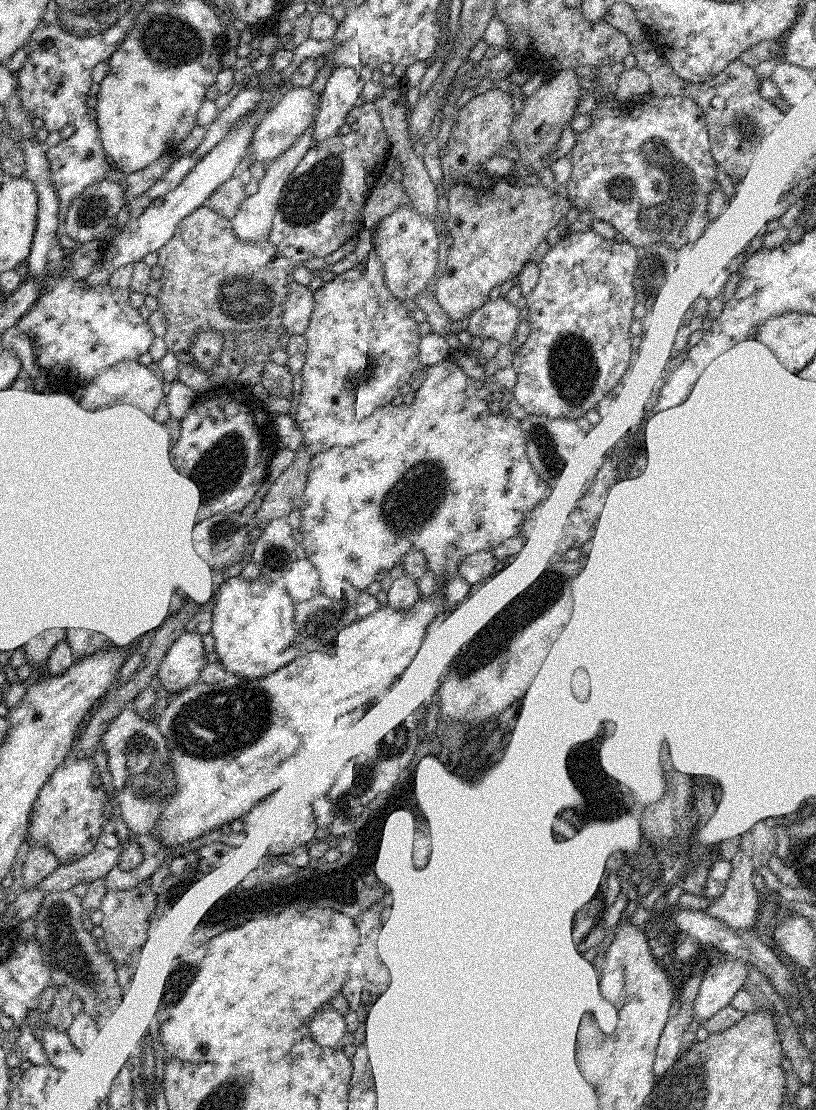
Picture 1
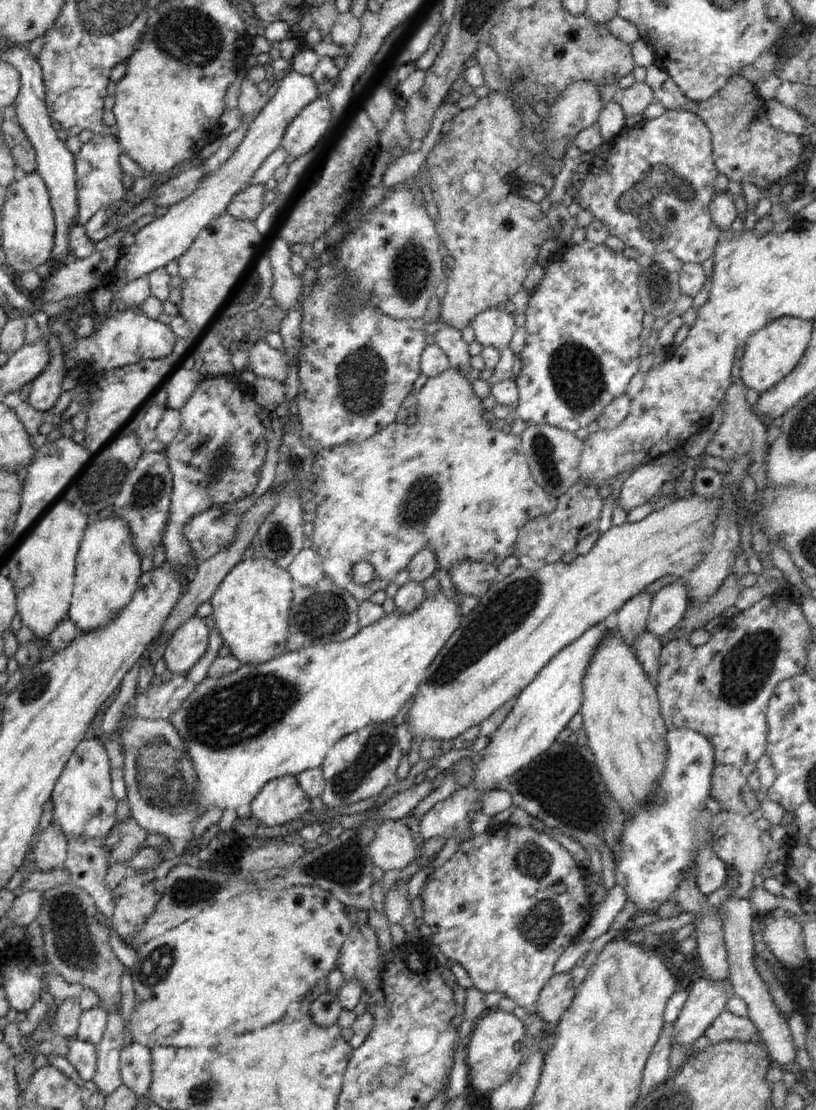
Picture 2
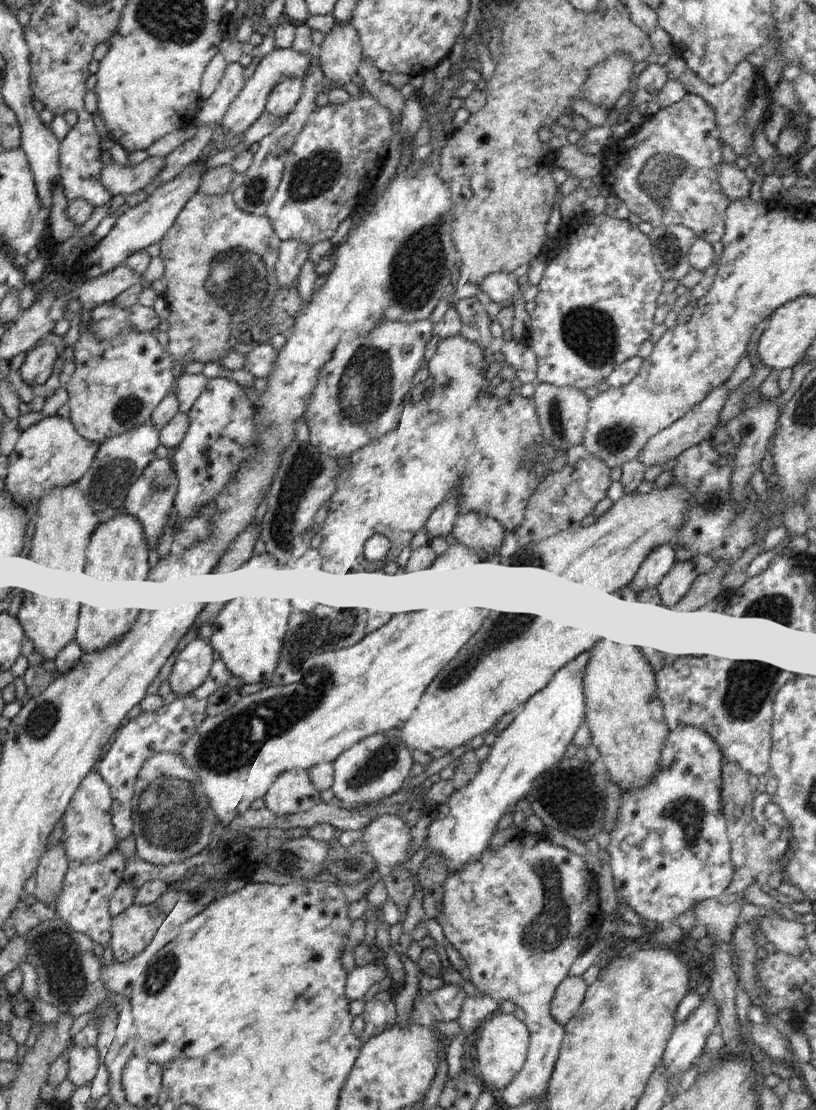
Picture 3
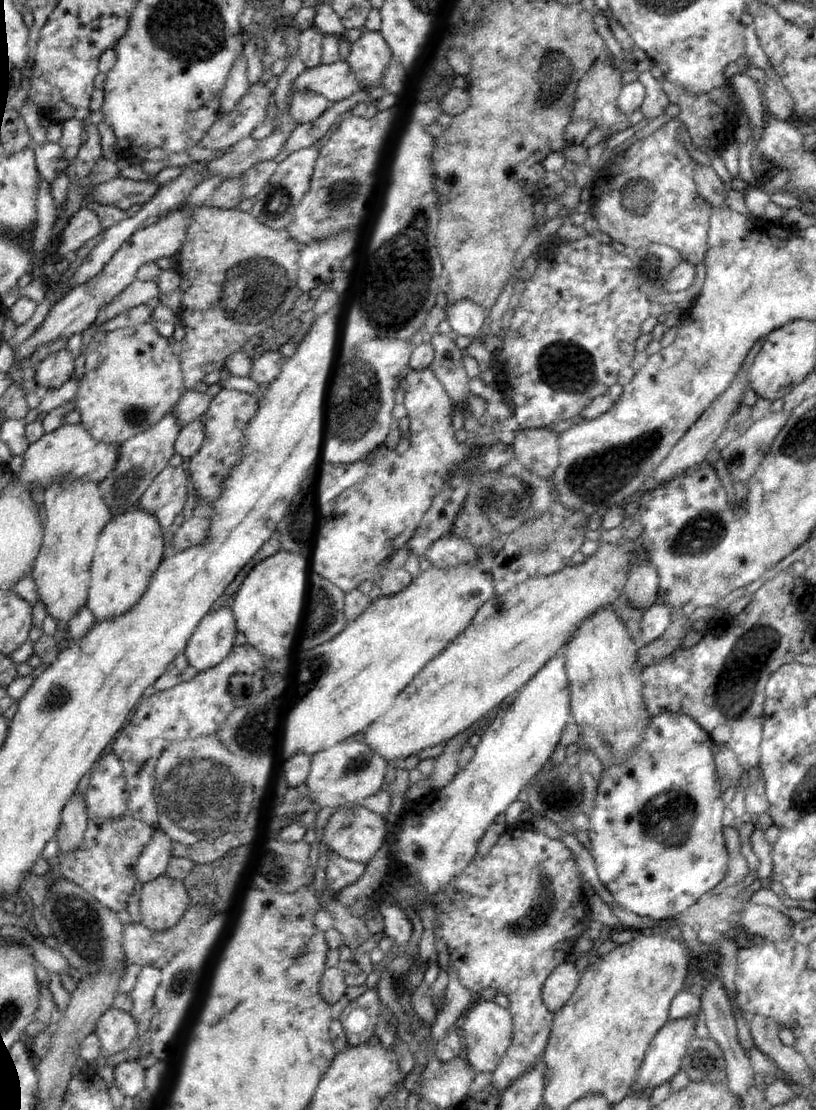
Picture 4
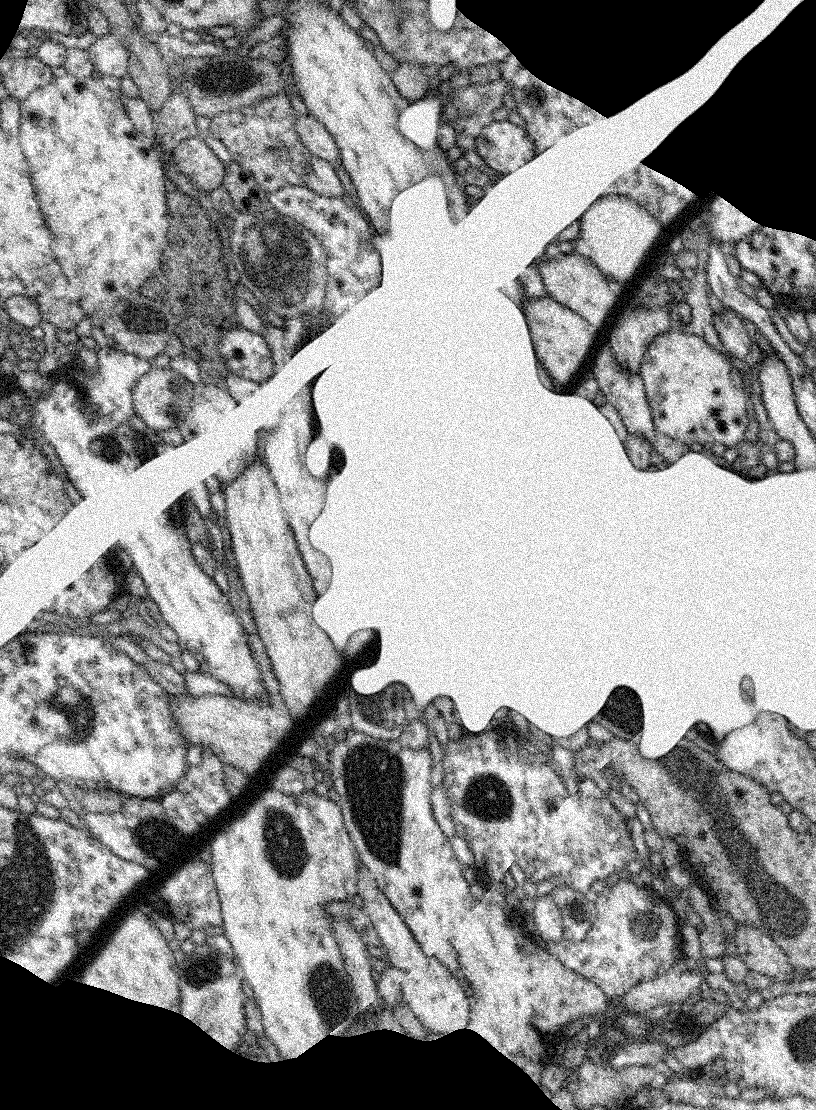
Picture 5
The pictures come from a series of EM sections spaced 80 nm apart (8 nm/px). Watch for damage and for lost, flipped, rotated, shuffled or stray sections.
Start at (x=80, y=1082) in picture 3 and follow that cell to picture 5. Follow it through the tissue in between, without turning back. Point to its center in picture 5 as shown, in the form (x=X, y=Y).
(x=107, y=57)

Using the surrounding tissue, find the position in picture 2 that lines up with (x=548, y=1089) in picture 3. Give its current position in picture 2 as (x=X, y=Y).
(x=542, y=1081)

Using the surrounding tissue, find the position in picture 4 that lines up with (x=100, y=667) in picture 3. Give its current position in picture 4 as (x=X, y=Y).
(x=113, y=646)

